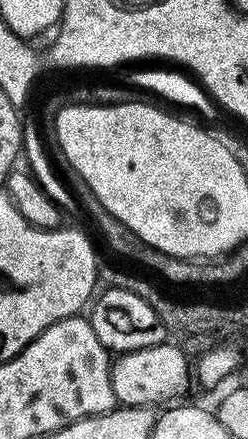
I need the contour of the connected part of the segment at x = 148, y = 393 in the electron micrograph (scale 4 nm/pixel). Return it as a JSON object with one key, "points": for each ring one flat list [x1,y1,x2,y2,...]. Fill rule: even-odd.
{"points":[[171,342,116,355,111,366,116,401,129,408,145,408,181,395,187,388,187,360,188,353]]}

